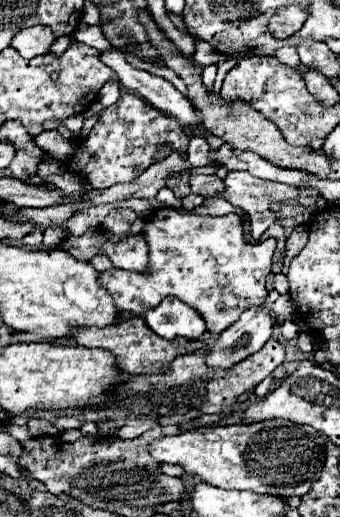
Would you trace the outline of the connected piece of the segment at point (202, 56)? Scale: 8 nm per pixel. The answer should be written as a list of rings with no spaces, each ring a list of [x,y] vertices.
[[[194,38],[194,44],[196,44],[196,54],[194,54],[196,62],[200,62],[202,66],[212,64],[212,62],[214,62],[214,64],[218,64],[218,62],[220,62],[222,54],[220,54],[220,52],[216,52],[208,42]]]

